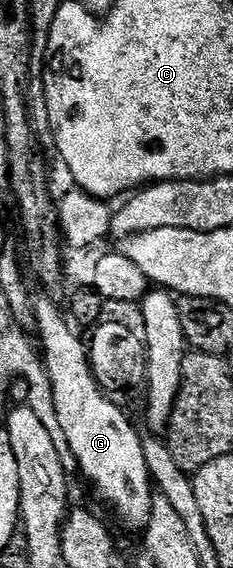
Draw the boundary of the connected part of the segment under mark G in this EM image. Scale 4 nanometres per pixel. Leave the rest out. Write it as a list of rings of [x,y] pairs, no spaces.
[[[51,297],[47,299],[36,298],[34,326],[39,326],[39,339],[41,354],[47,368],[47,375],[51,378],[53,389],[53,401],[57,409],[59,424],[65,431],[73,454],[78,461],[78,470],[92,479],[99,486],[101,494],[105,495],[109,502],[115,506],[116,511],[124,517],[128,525],[143,529],[151,517],[151,502],[153,498],[153,480],[143,452],[143,441],[140,432],[135,432],[135,427],[126,419],[124,408],[112,403],[107,398],[95,379],[94,369],[91,367],[91,356],[88,344],[78,335],[80,332],[69,322],[68,316],[58,307],[56,300]]]

